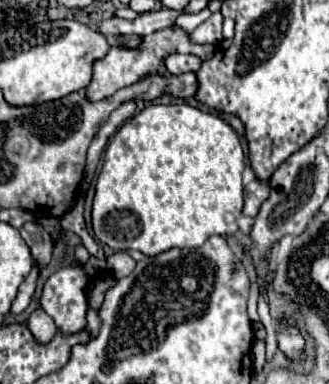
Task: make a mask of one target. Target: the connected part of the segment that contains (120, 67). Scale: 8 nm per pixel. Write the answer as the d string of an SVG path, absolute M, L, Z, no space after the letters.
M173 25L173 27L167 27L167 29L161 29L161 31L155 31L151 35L145 37L143 41L143 49L139 51L131 51L131 49L111 49L103 59L99 59L93 67L93 79L85 91L85 97L87 101L101 101L105 97L111 97L115 95L119 89L127 87L127 85L133 85L137 83L139 79L143 79L145 75L149 73L155 73L157 65L171 53L193 53L193 55L199 55L203 61L211 59L213 57L213 51L215 47L205 43L205 45L199 45L199 43L193 43L191 41L191 35L187 31L183 31L181 27Z

